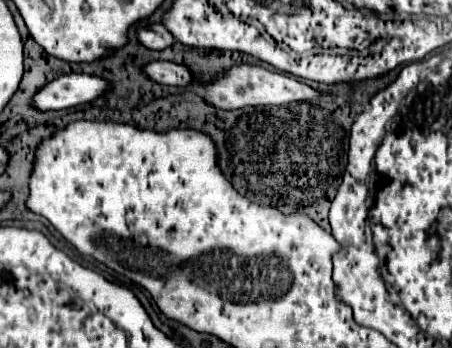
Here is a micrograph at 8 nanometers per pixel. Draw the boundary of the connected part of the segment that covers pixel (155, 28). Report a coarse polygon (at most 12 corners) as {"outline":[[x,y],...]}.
{"outline":[[162,23],[140,27],[138,41],[148,49],[176,43]]}

